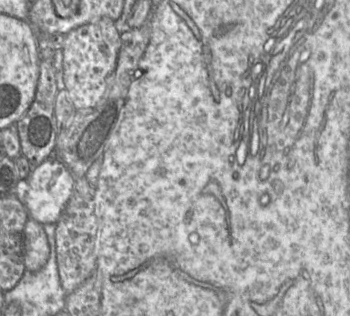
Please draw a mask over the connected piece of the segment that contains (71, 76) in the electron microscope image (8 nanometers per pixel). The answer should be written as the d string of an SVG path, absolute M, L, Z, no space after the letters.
M101 18L69 31L65 35L63 81L76 111L96 107L106 94L114 74L121 46L121 26L110 18Z

